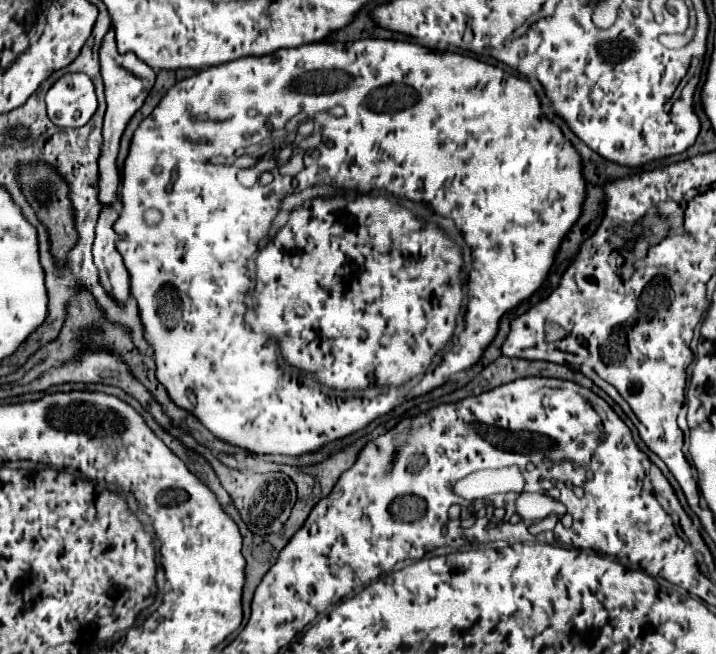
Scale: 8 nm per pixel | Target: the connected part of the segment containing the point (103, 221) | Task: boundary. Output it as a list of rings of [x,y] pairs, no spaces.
[[[114,206],[108,210],[100,210],[100,218],[96,224],[96,240],[94,240],[94,264],[100,270],[100,282],[112,298],[118,302],[126,302],[130,294],[130,274],[116,250],[116,242],[120,242],[120,234],[114,232],[114,222],[120,214]]]

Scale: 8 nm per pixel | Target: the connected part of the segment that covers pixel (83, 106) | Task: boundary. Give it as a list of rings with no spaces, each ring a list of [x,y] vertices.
[[[64,74],[46,92],[48,118],[60,128],[84,126],[98,108],[92,80],[82,74]]]

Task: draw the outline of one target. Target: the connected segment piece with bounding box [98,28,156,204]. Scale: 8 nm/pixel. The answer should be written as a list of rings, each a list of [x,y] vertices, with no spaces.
[[[110,28],[110,32],[104,36],[104,42],[100,46],[100,74],[104,80],[104,88],[106,88],[108,110],[104,116],[104,146],[102,146],[102,156],[100,156],[100,184],[98,186],[100,186],[100,202],[112,204],[112,202],[116,202],[116,192],[118,192],[118,182],[120,182],[118,168],[116,168],[120,136],[122,136],[128,120],[136,114],[136,110],[140,110],[140,106],[144,104],[144,98],[152,90],[156,72],[148,64],[138,60],[132,52],[120,54],[116,50],[116,40],[114,40],[112,28]]]

